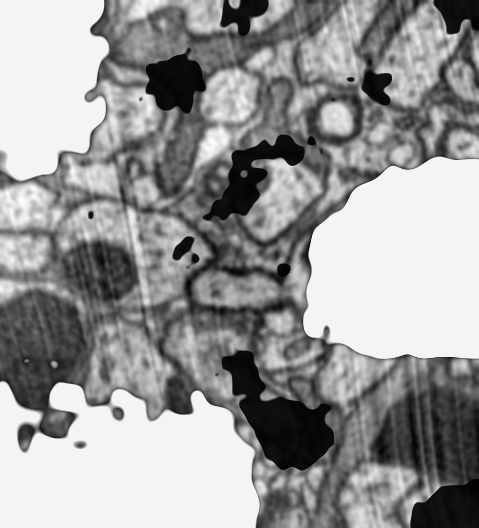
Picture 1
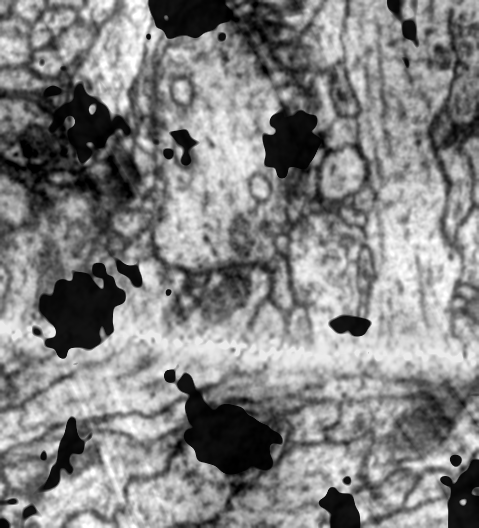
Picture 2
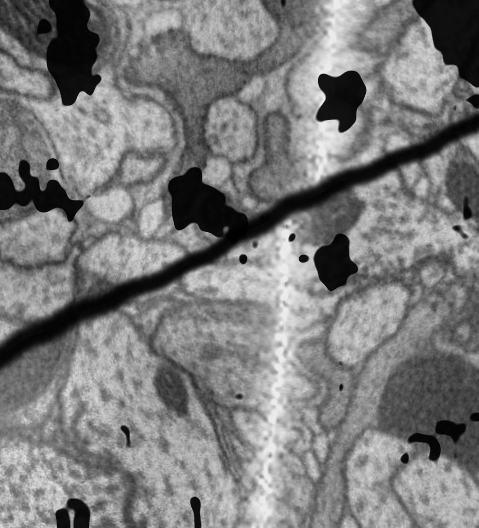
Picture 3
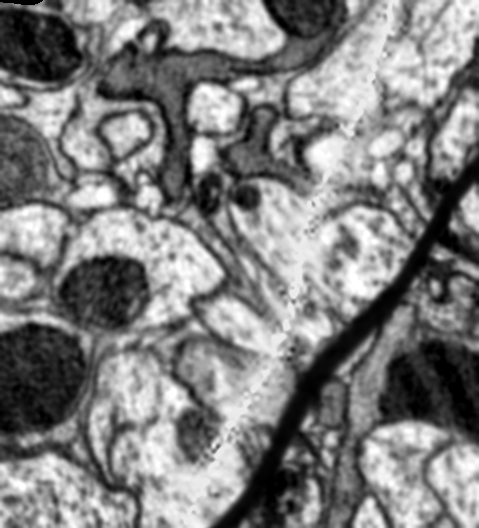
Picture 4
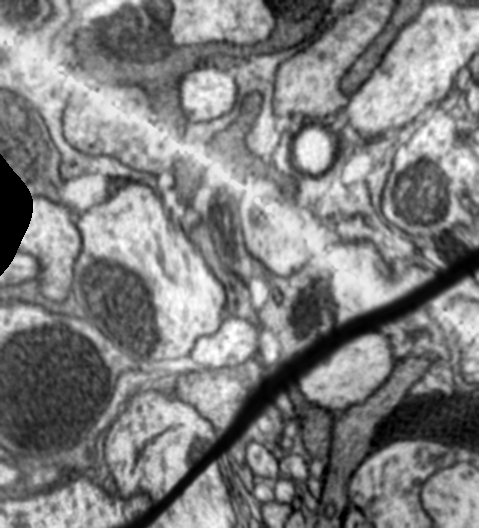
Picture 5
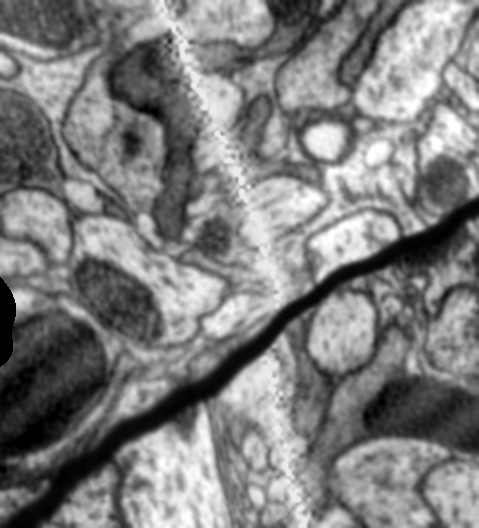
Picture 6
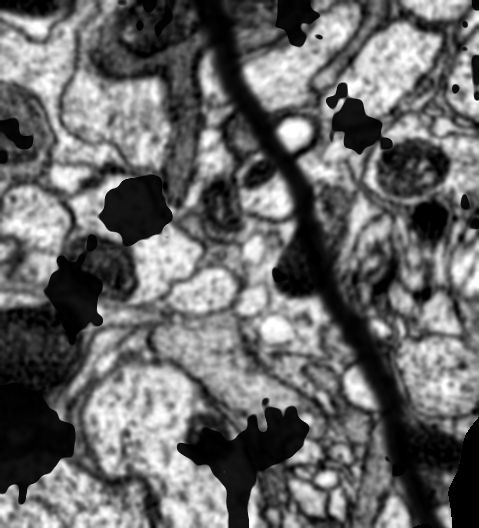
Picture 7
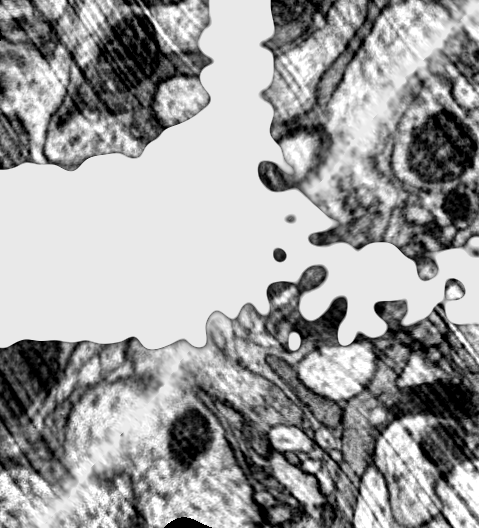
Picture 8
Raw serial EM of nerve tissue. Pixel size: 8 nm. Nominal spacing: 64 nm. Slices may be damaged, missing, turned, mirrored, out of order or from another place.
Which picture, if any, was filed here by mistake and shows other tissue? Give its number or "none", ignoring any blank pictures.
2

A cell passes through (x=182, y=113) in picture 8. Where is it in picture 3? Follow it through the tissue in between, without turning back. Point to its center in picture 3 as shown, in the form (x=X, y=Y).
(x=228, y=126)

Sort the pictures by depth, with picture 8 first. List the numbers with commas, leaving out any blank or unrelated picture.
8, 7, 5, 6, 4, 1, 3

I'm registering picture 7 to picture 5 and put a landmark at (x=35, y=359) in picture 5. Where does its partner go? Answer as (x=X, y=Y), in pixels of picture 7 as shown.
(x=12, y=334)

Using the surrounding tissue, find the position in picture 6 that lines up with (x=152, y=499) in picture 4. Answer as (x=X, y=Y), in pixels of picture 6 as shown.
(x=140, y=462)

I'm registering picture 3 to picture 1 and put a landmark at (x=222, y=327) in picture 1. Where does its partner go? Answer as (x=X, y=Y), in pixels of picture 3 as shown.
(x=206, y=319)

